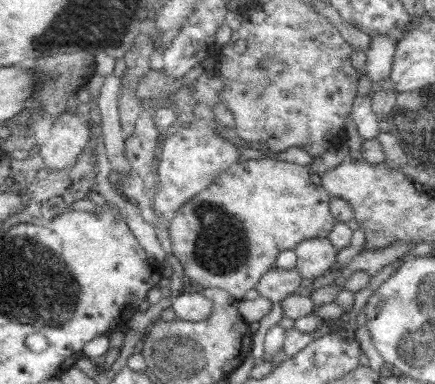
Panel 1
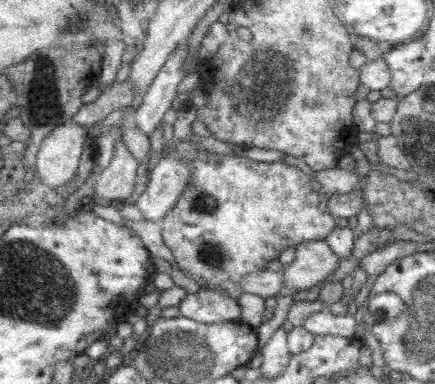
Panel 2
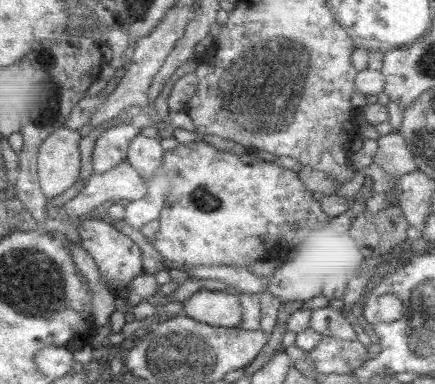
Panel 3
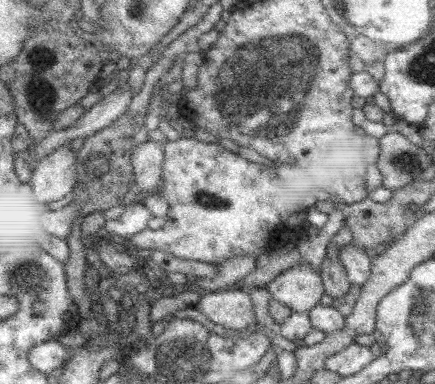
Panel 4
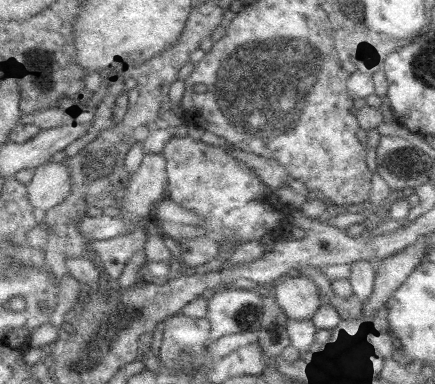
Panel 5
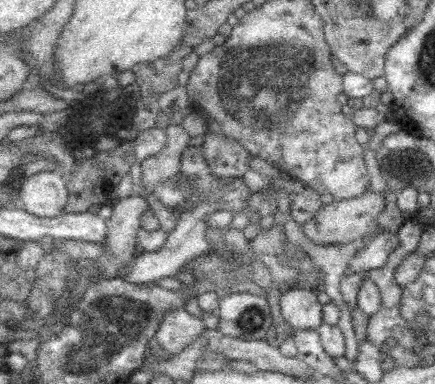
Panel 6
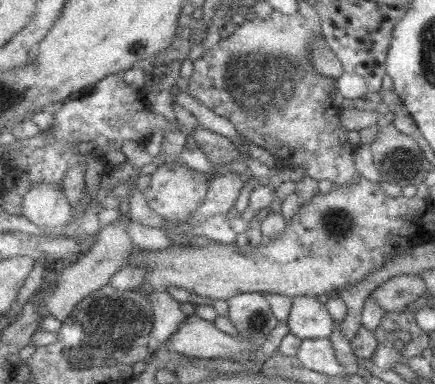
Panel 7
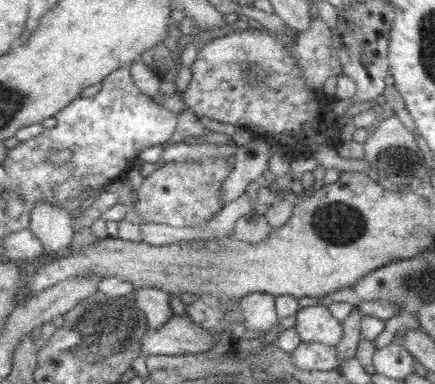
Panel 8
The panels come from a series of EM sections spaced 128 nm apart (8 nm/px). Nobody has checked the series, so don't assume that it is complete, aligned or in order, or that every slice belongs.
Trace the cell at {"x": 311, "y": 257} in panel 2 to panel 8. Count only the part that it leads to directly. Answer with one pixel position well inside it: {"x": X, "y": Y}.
{"x": 317, "y": 324}

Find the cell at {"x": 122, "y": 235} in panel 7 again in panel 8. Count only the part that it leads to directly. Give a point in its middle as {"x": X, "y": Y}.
{"x": 31, "y": 314}

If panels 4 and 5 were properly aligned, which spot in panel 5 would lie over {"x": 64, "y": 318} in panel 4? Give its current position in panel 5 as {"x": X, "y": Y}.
{"x": 64, "y": 318}

